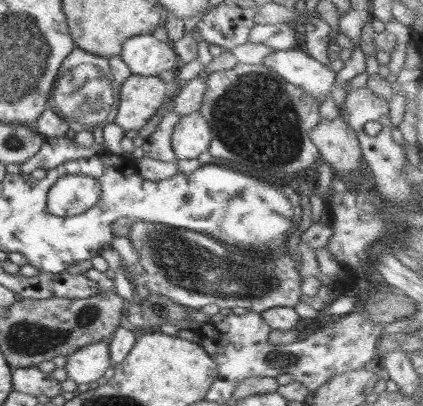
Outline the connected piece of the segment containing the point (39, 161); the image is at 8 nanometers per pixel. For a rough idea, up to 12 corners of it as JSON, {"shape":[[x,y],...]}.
{"shape":[[44,137],[35,156],[21,165],[30,175],[69,160],[102,154],[102,146],[69,137]]}

